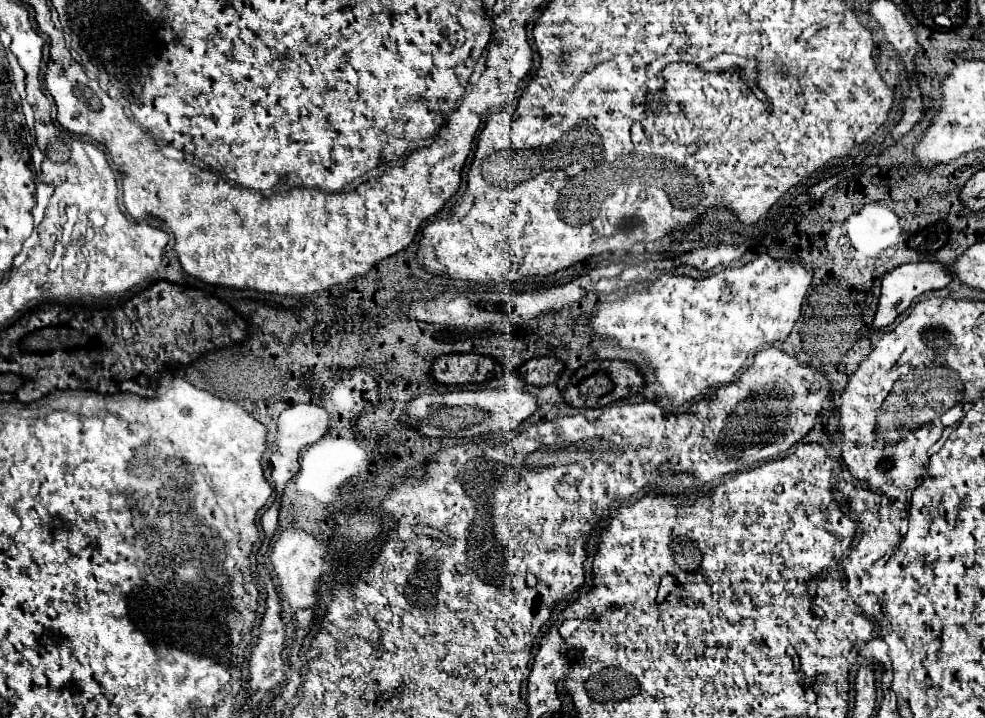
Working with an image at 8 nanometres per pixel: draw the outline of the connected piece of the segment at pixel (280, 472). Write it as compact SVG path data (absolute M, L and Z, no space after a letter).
M292 405L288 409L284 409L278 419L276 419L276 441L272 451L268 453L270 459L270 477L276 486L275 499L280 499L284 492L284 485L298 473L298 453L302 447L308 447L312 443L316 443L318 439L322 439L322 435L328 431L328 413L318 407L318 405Z

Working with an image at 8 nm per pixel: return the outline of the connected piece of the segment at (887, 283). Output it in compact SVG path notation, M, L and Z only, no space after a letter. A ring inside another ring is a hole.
M906 263L892 269L890 273L886 273L886 277L882 277L882 293L880 293L878 309L872 321L872 329L882 329L890 325L900 313L904 313L910 307L910 303L918 295L932 289L944 289L950 281L952 281L952 275L948 275L946 267L942 267L940 263Z

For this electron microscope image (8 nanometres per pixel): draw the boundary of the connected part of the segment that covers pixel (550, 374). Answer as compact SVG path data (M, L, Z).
M538 357L532 361L526 361L520 367L520 377L534 387L542 387L548 383L554 383L558 379L558 375L562 373L562 363L558 359L552 357Z

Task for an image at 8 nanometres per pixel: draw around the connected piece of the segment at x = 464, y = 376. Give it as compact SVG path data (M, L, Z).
M442 355L434 361L430 375L444 385L482 383L494 373L496 365L484 355Z

